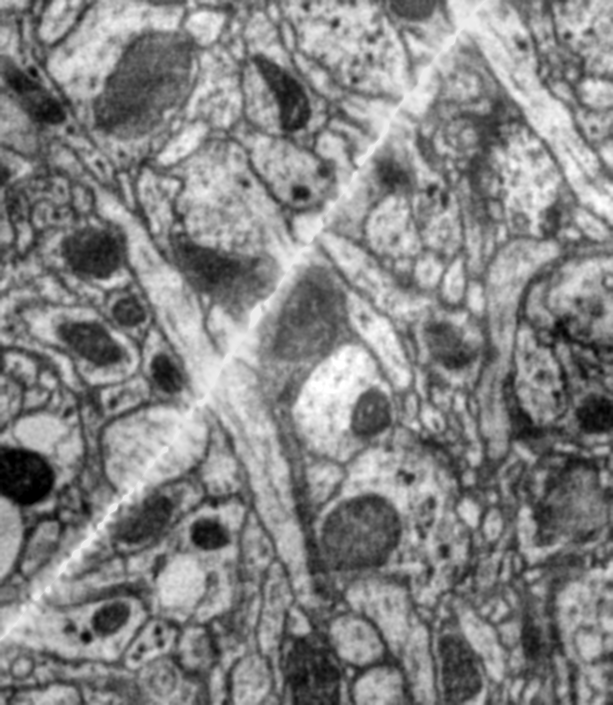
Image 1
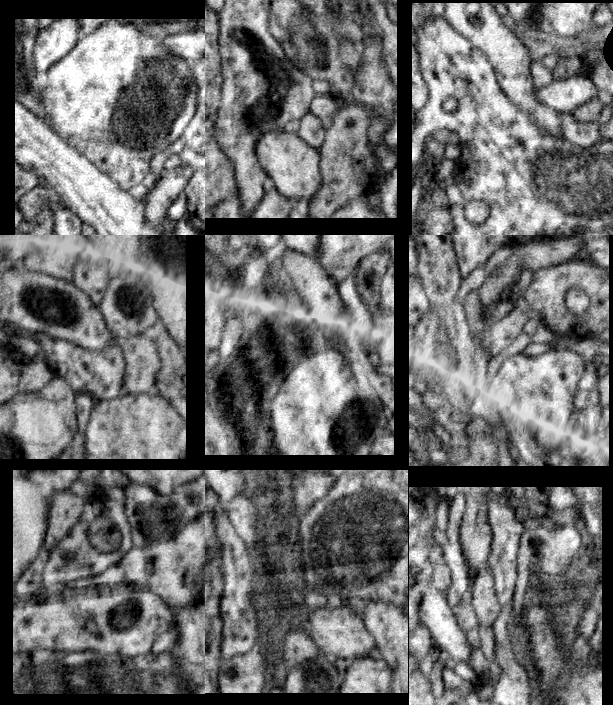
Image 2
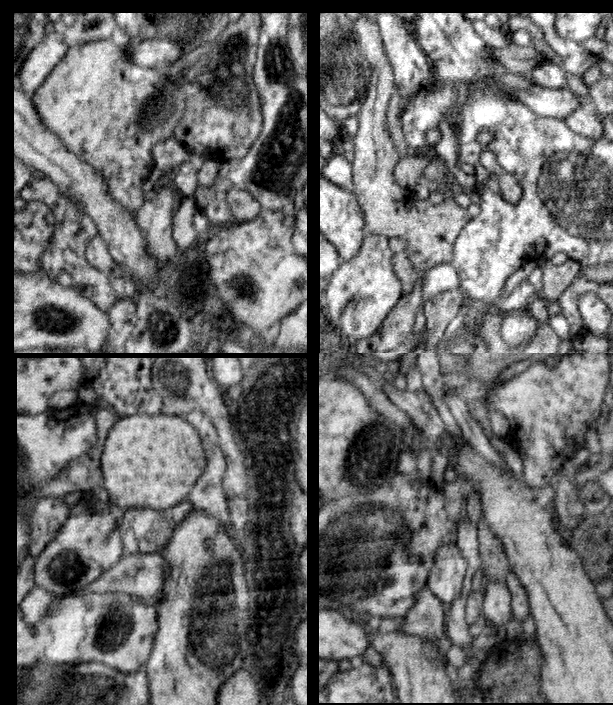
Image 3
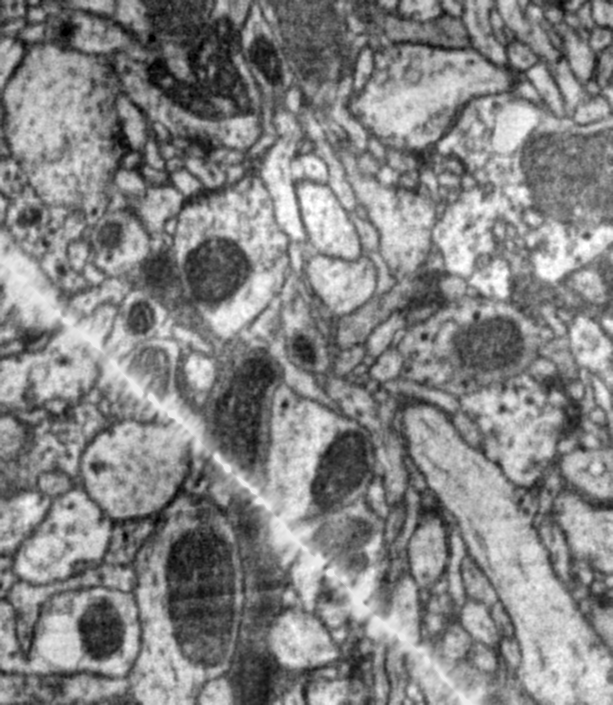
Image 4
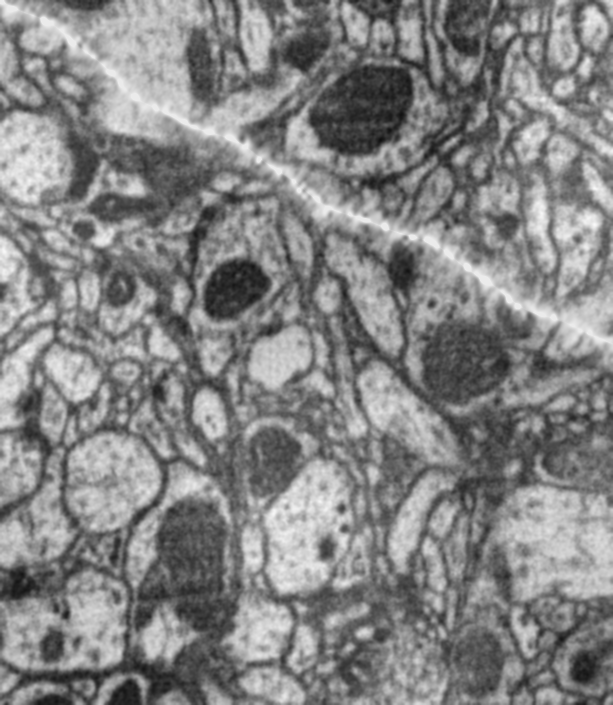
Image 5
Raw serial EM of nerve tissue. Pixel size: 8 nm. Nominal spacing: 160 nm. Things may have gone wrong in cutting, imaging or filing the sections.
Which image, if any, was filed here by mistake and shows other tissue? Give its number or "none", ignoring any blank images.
none

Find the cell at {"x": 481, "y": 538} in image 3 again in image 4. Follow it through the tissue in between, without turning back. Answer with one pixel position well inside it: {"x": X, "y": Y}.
{"x": 478, "y": 586}

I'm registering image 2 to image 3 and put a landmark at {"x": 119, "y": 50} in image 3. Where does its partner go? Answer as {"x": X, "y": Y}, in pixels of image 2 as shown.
{"x": 113, "y": 53}

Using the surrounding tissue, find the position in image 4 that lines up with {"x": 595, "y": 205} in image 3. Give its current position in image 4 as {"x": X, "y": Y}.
{"x": 575, "y": 186}

